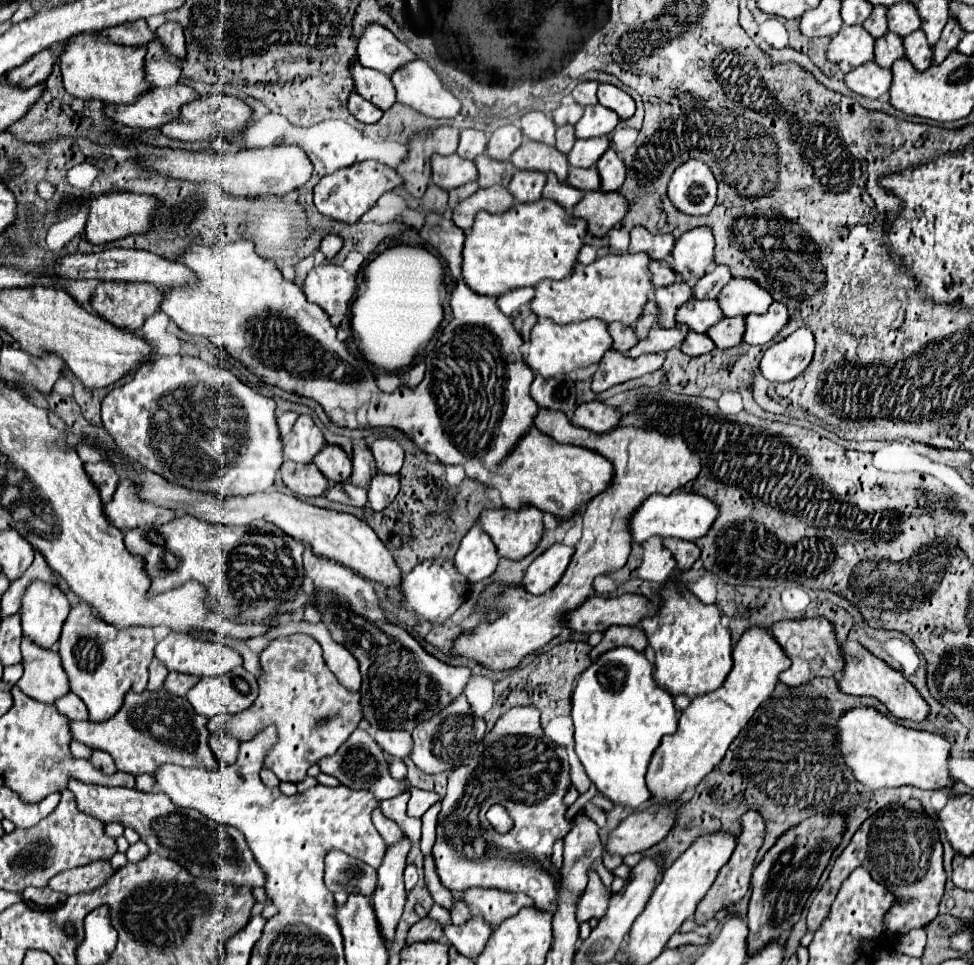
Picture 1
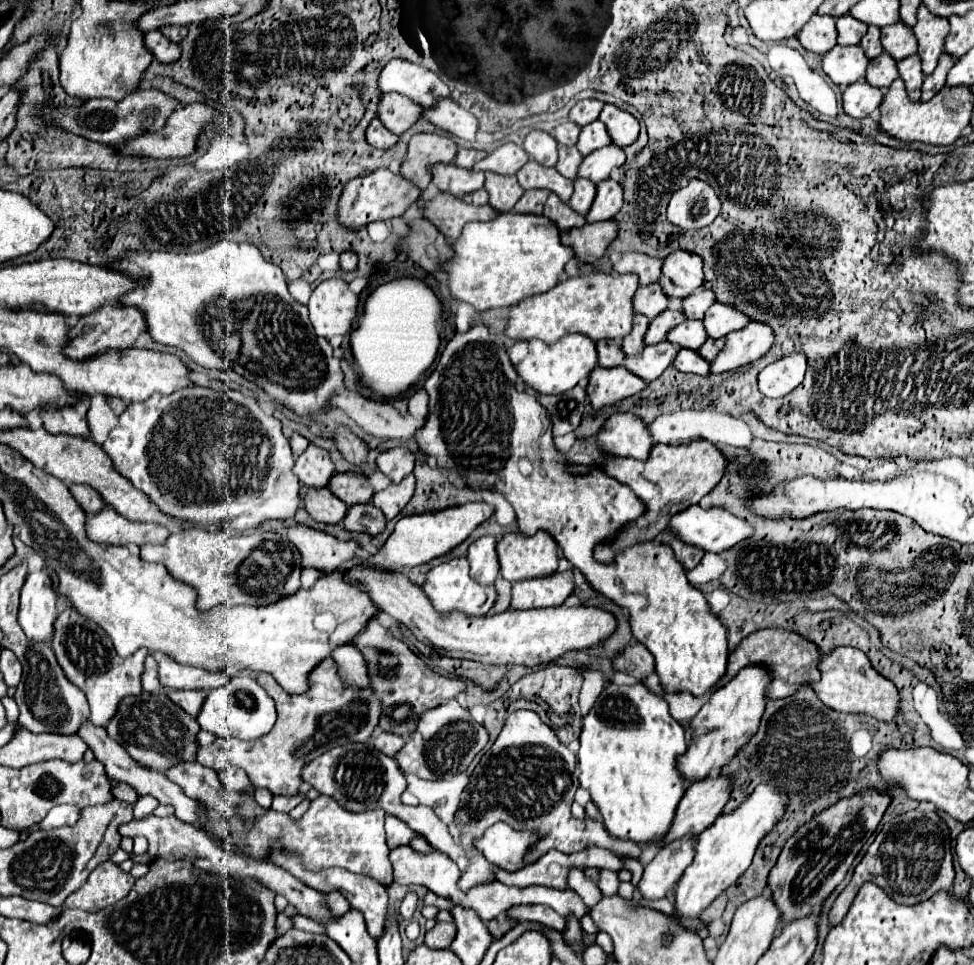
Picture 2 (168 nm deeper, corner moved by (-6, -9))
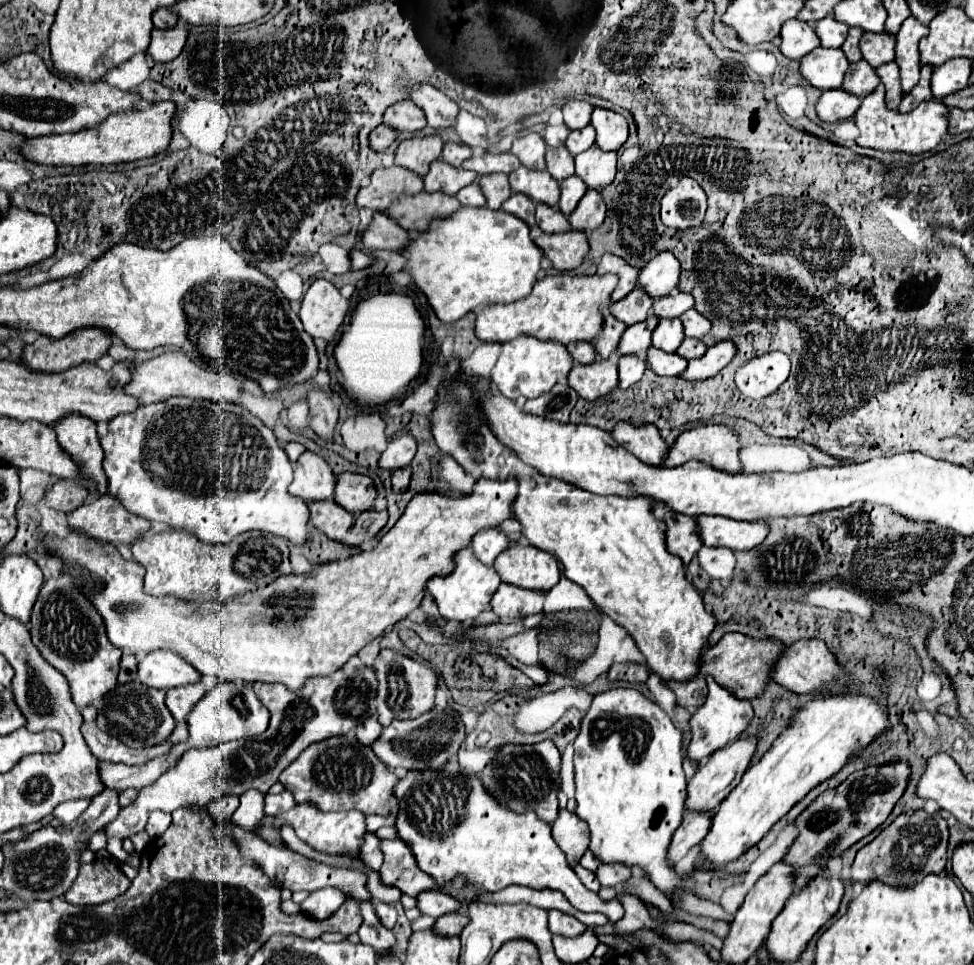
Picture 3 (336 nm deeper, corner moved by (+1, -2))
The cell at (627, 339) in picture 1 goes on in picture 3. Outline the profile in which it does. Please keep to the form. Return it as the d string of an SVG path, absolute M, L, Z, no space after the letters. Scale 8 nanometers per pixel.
M570 342L568 350L570 350L572 358L580 364L590 364L596 360L596 350L590 342Z

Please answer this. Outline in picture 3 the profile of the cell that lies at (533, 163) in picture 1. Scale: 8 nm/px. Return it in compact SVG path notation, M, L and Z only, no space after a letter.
M526 166L510 172L510 186L514 192L530 196L534 202L546 202L556 206L560 200L560 186L546 170L530 170Z

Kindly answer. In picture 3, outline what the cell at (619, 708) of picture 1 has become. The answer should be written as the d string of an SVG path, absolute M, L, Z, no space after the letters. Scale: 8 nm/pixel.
M614 688L592 698L590 710L582 718L580 734L574 742L576 768L576 814L588 822L590 850L602 862L622 862L626 866L640 866L658 890L666 896L678 886L676 872L666 860L666 848L674 830L682 822L686 776L682 770L682 732L672 724L670 716L652 700L634 688Z

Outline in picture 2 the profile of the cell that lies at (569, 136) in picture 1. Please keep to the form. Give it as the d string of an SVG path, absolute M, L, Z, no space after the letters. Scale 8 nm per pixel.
M559 145L559 161L557 161L557 169L563 177L567 179L575 179L577 177L577 169L579 169L579 163L581 163L581 153L575 149L575 147L565 147L565 145Z

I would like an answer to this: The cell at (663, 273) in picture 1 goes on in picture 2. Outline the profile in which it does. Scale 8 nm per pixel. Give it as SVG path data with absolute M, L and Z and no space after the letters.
M659 283L639 287L637 293L633 295L633 311L639 315L655 319L665 309L667 309L667 295L663 293Z

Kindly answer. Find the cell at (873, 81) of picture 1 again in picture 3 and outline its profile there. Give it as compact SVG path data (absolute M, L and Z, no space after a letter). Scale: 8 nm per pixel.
M844 88L824 90L816 104L816 112L826 122L838 122L838 120L852 118L856 114L860 102L862 102L860 96L846 92Z

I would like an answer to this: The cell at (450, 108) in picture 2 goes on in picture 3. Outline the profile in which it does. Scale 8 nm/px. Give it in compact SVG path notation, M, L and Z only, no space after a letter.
M460 110L458 116L454 118L454 130L460 136L460 140L464 144L468 144L470 148L482 148L486 150L486 124L482 118L472 116L466 110Z

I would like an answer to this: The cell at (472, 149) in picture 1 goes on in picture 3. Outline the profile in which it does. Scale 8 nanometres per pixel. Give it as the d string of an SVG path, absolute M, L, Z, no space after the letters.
M448 142L442 152L442 160L446 160L448 164L452 164L456 168L462 166L462 162L470 156L472 156L472 148L464 146L464 144L456 144L456 142Z

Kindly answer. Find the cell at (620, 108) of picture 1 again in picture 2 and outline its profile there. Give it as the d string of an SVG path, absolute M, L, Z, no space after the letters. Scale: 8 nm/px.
M605 105L599 119L605 123L609 137L617 147L631 145L639 135L639 121L615 105Z

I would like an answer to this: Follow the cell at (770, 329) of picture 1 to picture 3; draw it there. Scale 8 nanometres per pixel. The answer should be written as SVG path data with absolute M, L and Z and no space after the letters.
M728 338L718 340L714 346L708 348L708 352L702 358L688 362L688 368L682 372L682 378L704 380L704 378L716 376L724 366L730 364L734 354L736 354L736 344L732 340Z

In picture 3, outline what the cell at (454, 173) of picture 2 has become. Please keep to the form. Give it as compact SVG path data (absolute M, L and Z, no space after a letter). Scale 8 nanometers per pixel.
M434 160L430 164L430 172L424 176L424 190L426 192L446 192L456 194L460 188L472 184L478 178L476 172L454 168L444 160Z

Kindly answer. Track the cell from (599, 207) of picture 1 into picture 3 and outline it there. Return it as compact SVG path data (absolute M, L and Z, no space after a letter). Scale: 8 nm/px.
M568 230L562 234L538 234L534 242L552 260L556 270L574 270L588 254L588 234L582 230Z

